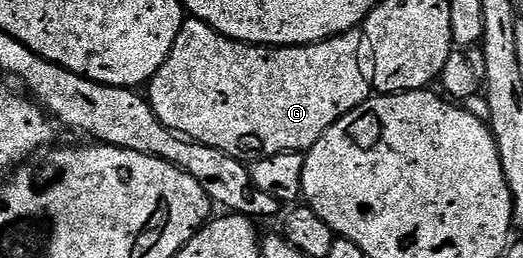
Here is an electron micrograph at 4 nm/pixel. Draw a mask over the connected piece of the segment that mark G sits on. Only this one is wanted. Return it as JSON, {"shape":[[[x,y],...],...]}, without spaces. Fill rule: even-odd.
{"shape":[[[190,16],[183,21],[168,60],[164,60],[162,67],[155,72],[154,77],[148,83],[148,91],[150,90],[148,101],[156,112],[156,116],[175,134],[181,134],[183,138],[191,142],[199,142],[208,148],[216,148],[228,156],[253,164],[260,158],[276,156],[293,150],[305,152],[312,149],[322,139],[322,133],[328,128],[332,128],[332,124],[336,124],[336,120],[340,120],[371,97],[372,82],[367,71],[366,74],[362,71],[362,62],[358,59],[361,54],[364,54],[364,34],[361,29],[349,30],[338,34],[335,38],[314,42],[310,46],[254,46],[251,42],[237,42],[234,38],[225,38],[224,35],[217,34],[207,22]]]}

